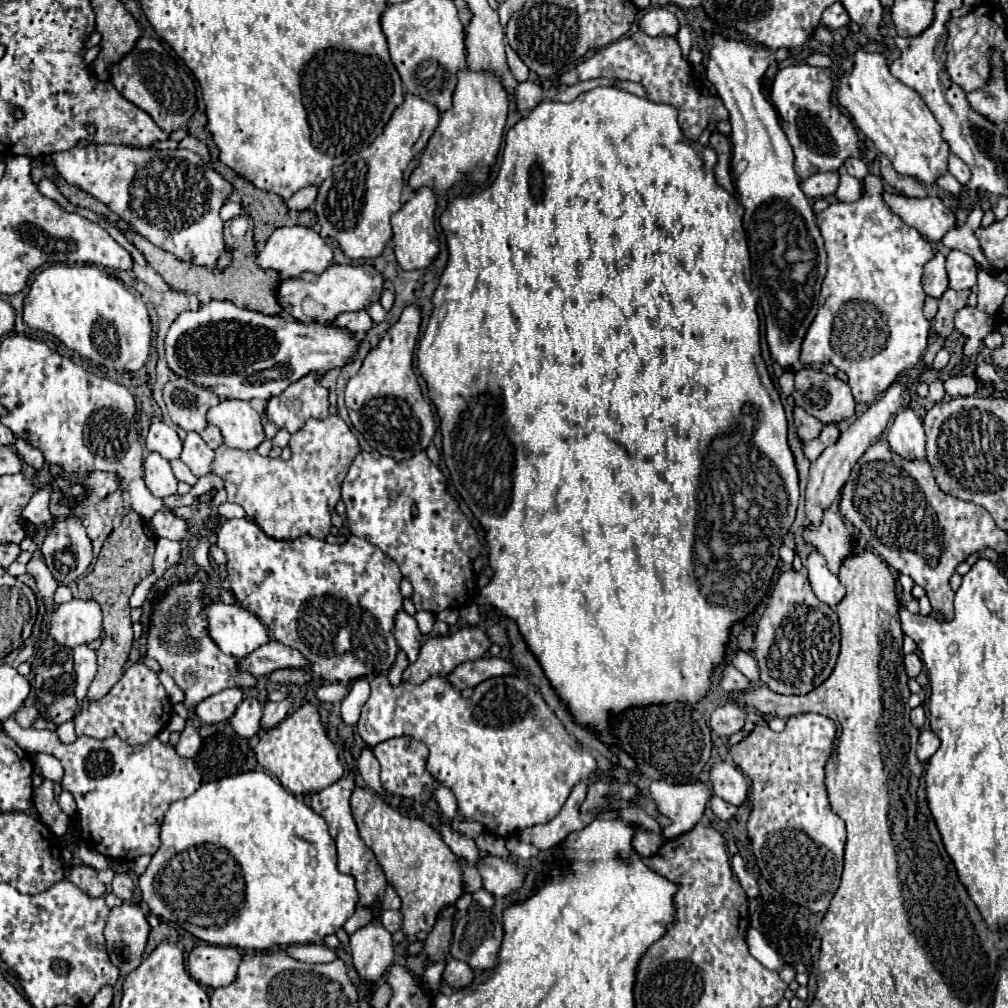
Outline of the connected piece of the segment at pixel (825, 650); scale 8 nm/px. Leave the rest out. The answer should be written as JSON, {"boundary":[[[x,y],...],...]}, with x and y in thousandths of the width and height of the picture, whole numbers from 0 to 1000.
{"boundary":[[[777,568],[751,620],[749,654],[755,678],[773,689],[801,689],[824,670],[832,650],[832,634],[830,608],[809,592],[801,568]]]}

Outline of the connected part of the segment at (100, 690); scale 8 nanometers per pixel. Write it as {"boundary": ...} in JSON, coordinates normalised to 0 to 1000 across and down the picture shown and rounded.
{"boundary":[[[128,507],[122,513],[122,519],[118,525],[112,525],[112,529],[106,533],[98,555],[88,570],[78,574],[78,586],[80,594],[92,594],[102,604],[102,638],[96,644],[98,652],[98,666],[88,682],[86,695],[98,695],[104,691],[110,682],[122,672],[122,662],[126,658],[130,638],[132,638],[132,626],[128,616],[128,592],[132,584],[152,566],[152,551],[154,551],[154,531],[148,525],[148,519],[142,517],[134,507]]]}

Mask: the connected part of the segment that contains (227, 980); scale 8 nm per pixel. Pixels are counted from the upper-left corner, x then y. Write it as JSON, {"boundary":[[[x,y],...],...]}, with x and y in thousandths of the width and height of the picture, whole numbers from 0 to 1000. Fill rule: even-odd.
{"boundary":[[[195,938],[186,949],[191,971],[211,981],[229,977],[233,973],[237,953],[239,945],[233,939],[217,938]]]}

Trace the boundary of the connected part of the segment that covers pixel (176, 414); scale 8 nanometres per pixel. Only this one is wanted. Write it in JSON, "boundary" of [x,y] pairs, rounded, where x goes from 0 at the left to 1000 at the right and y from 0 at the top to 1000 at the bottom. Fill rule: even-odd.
{"boundary":[[[184,374],[168,378],[162,386],[166,408],[174,422],[184,428],[199,430],[205,424],[205,408],[217,400],[217,394]]]}

